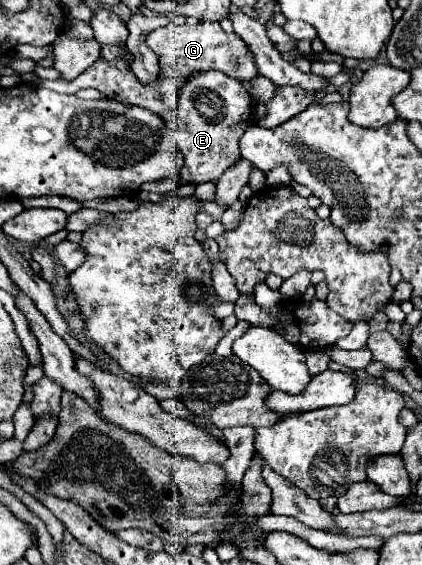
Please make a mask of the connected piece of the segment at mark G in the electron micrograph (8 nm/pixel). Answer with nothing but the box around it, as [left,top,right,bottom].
[42,22,260,122]

